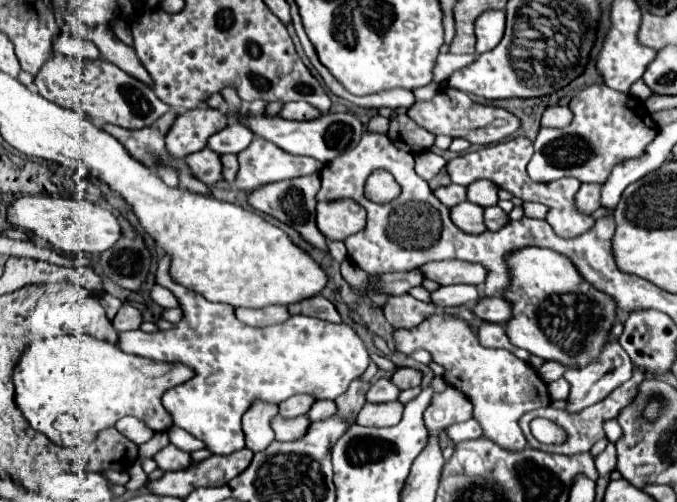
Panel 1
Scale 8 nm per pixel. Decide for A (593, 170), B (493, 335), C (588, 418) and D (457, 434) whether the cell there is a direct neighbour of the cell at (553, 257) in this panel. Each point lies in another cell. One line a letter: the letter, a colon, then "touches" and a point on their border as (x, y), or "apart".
A: apart
B: touches (512, 343)
C: apart
D: apart

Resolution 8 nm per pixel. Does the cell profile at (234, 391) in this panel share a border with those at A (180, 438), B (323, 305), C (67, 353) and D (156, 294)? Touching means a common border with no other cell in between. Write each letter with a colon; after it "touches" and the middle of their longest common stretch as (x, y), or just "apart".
A: touches (190, 434)
B: touches (316, 317)
C: touches (170, 364)
D: touches (169, 291)

